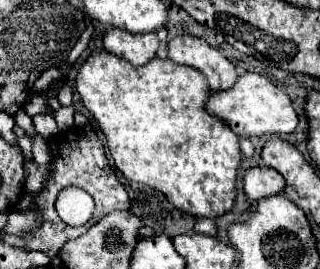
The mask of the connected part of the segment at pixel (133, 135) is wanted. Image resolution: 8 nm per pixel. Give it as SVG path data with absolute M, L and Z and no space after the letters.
M93 50L77 72L75 90L99 130L105 134L115 168L123 172L127 180L147 184L163 192L175 208L191 216L213 218L233 206L235 178L241 162L239 138L227 124L205 112L203 106L209 96L209 88L199 70L157 56L143 66L133 66L111 52Z

